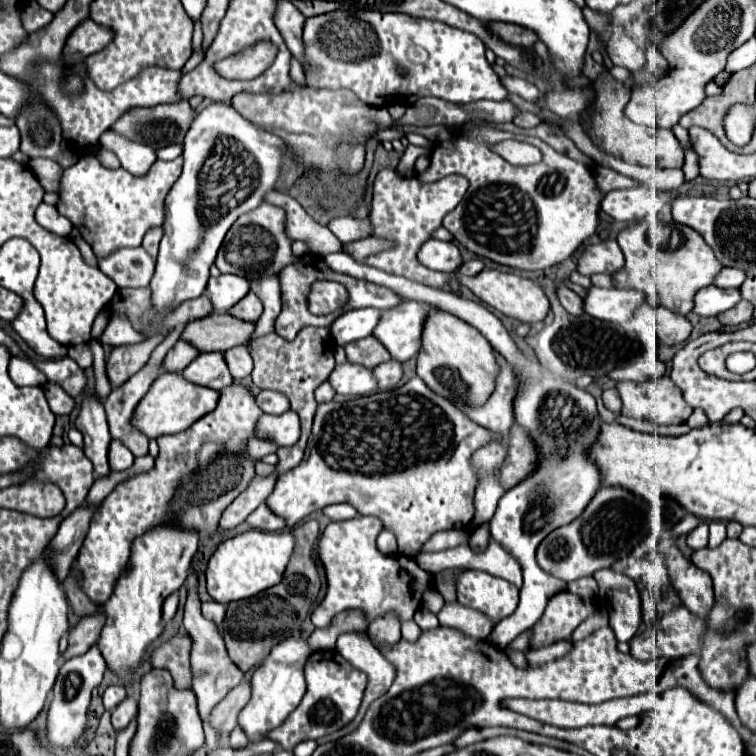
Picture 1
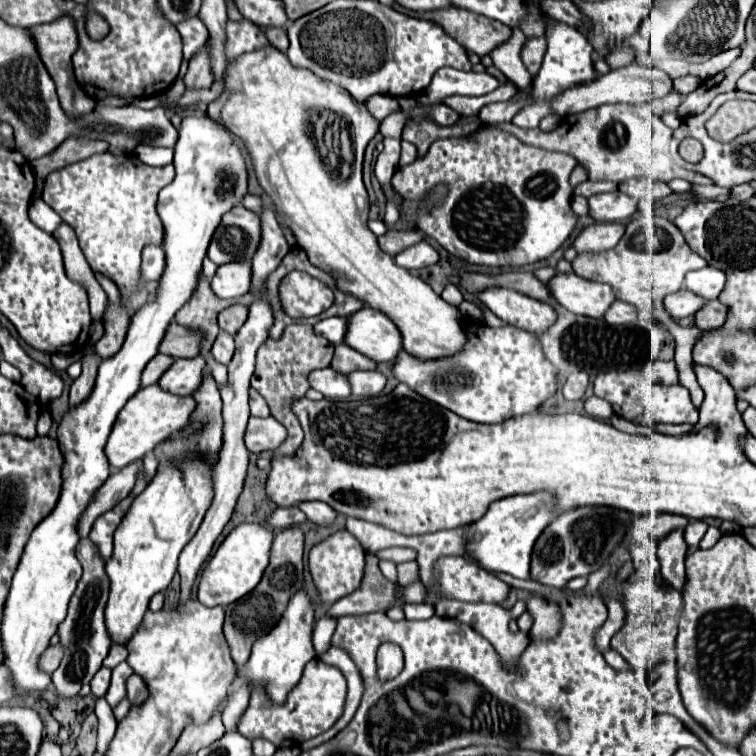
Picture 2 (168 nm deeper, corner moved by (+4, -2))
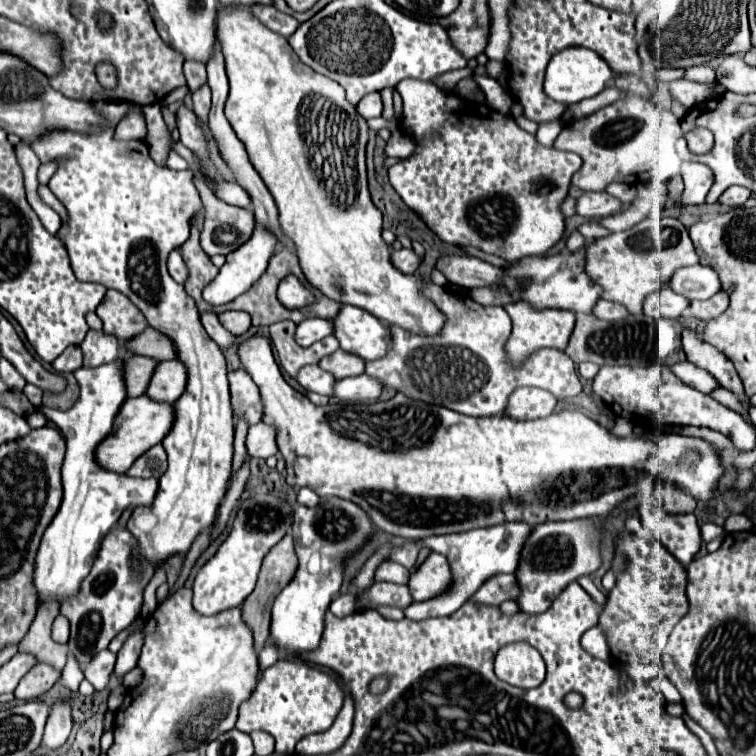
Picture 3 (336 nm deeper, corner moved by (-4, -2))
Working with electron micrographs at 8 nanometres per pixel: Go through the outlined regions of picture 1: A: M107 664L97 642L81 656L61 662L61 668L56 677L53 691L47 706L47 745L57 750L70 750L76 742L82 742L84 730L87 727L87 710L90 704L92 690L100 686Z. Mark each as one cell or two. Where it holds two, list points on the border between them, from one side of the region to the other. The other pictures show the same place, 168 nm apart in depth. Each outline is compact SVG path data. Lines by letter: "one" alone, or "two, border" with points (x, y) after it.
A: one

